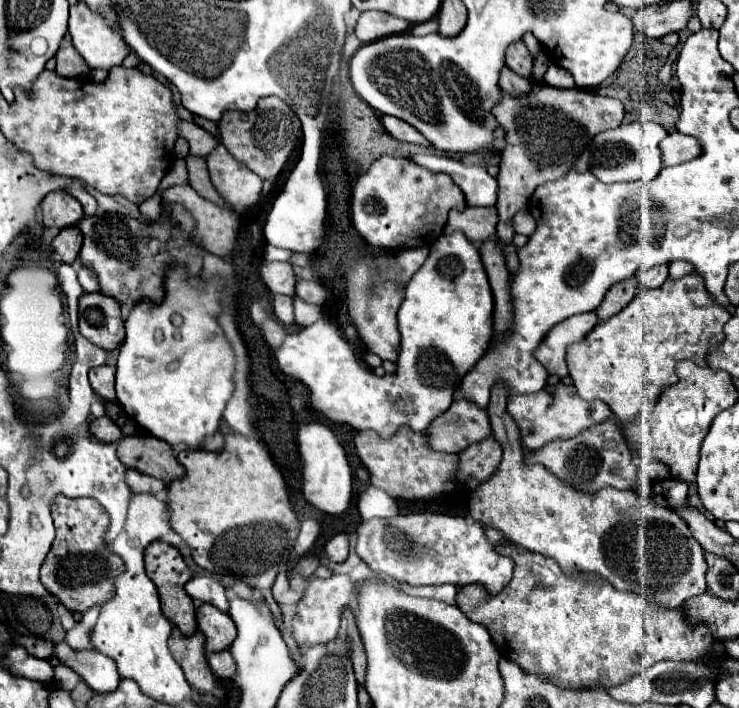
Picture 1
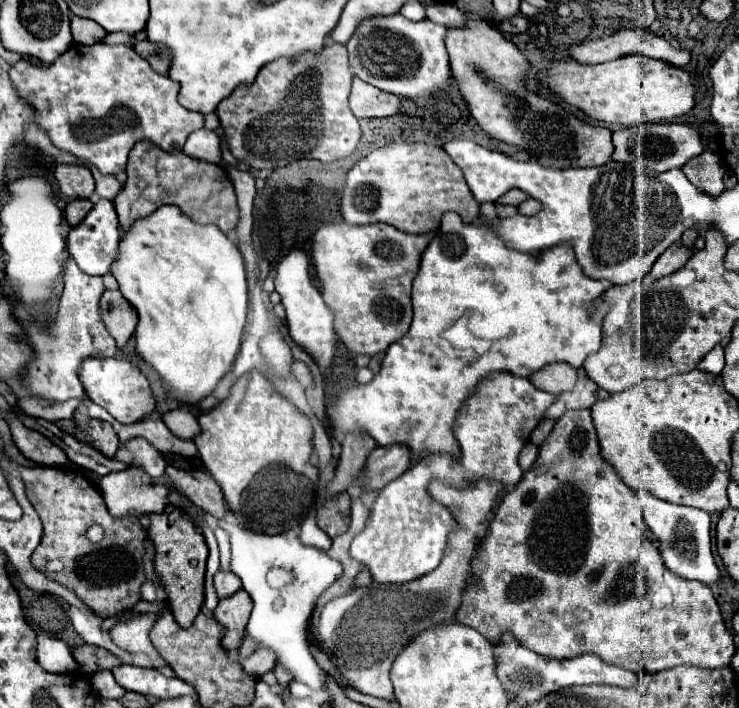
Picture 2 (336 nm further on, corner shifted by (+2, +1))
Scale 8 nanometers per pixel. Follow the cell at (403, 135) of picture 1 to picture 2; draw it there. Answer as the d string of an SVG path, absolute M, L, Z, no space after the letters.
M353 78L349 106L357 118L385 118L401 112L401 100Z

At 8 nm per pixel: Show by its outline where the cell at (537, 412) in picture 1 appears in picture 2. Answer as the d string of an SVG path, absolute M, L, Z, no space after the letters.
M587 376L585 378L579 378L577 384L579 388L573 388L569 392L563 392L557 396L557 400L545 410L543 418L551 418L551 420L557 420L561 418L567 410L579 410L579 408L591 408L597 400L603 400L607 398L609 394L599 388L593 380L589 380Z

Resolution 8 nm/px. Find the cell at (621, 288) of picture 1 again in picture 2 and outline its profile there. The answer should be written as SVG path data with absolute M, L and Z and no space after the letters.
M681 242L669 246L653 264L653 268L649 270L647 276L651 276L653 280L659 280L663 276L669 276L673 272L677 272L679 268L685 266L685 262L689 260L689 250L685 246L681 246Z

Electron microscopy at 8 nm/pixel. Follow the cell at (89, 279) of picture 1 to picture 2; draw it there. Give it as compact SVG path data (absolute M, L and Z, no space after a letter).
M99 198L93 204L91 212L85 216L85 220L69 232L69 236L67 236L67 250L69 250L71 258L77 262L77 266L85 274L89 274L89 276L111 274L111 266L117 260L119 240L121 240L121 234L119 234L117 228L119 228L119 222L117 222L117 214L115 214L113 202L109 202L105 198Z

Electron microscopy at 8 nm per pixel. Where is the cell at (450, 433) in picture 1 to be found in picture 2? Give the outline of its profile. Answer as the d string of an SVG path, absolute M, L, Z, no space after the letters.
M407 444L377 446L367 458L363 470L363 484L365 488L379 490L385 484L393 482L395 478L399 478L411 464L413 464L413 456Z

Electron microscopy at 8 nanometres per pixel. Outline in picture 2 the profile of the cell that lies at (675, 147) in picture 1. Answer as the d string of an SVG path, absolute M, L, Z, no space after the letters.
M643 54L623 56L595 66L579 64L575 60L559 60L553 62L547 72L545 84L549 84L549 88L565 102L581 108L589 118L614 124L620 129L679 118L695 104L693 82L685 70Z

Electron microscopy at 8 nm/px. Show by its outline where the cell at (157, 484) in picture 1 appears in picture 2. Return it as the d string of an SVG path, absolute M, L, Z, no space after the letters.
M133 438L129 440L129 444L125 444L127 450L133 456L131 466L139 466L143 468L151 478L161 478L163 470L165 470L165 460L163 456L147 442L141 438Z

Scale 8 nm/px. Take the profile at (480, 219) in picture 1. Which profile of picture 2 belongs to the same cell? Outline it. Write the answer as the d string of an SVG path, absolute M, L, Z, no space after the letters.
M509 190L507 194L503 194L495 204L505 204L505 206L519 206L523 200L527 200L529 196L525 196L521 190Z

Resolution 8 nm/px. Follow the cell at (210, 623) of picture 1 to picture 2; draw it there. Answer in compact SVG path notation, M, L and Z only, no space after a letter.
M239 590L237 594L219 600L213 618L225 628L225 634L221 638L221 646L231 652L237 650L243 636L245 636L245 626L251 614L253 602L249 600L249 594L245 590Z

